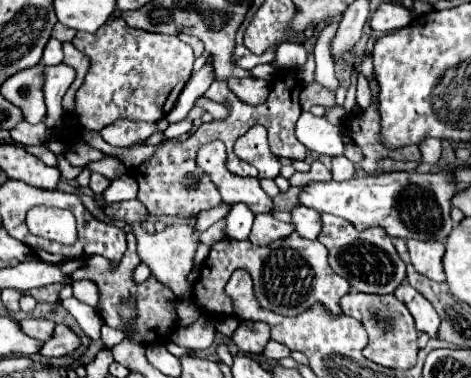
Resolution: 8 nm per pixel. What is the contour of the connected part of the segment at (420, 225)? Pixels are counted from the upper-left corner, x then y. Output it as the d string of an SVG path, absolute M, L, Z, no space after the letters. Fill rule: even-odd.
M382 173L354 177L348 181L312 181L300 191L300 203L320 213L332 213L348 219L358 231L370 227L382 227L390 237L420 239L420 241L444 241L452 231L450 199L454 197L448 175L440 173ZM410 179L410 189L408 189Z

